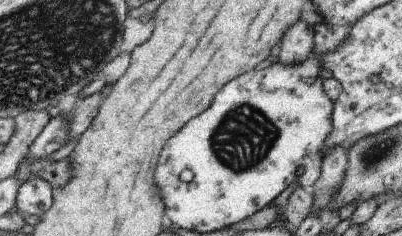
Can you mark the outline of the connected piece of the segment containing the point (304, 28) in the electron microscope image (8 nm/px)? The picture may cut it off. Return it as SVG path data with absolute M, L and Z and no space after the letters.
M296 22L294 28L288 28L284 34L284 40L280 42L280 64L300 64L304 62L312 52L313 30L308 24Z

